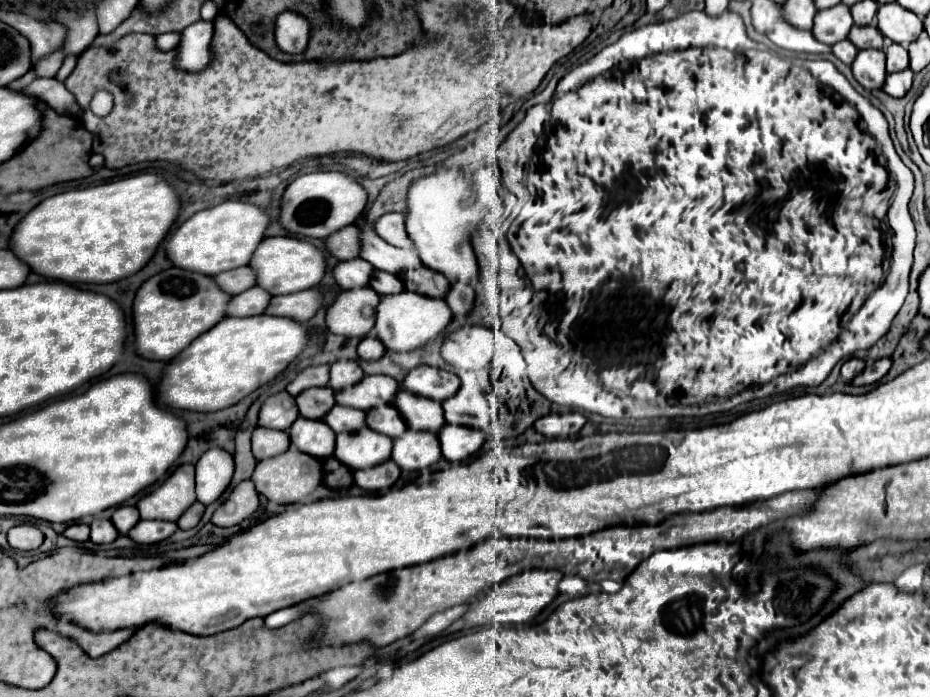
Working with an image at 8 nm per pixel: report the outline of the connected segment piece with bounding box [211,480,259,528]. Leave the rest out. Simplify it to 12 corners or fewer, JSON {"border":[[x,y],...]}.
{"border":[[251,480],[235,486],[211,522],[223,528],[241,524],[259,506]]}

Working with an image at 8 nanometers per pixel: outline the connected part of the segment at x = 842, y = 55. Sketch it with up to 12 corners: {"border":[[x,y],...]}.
{"border":[[851,40],[833,44],[833,54],[853,64],[859,48]]}

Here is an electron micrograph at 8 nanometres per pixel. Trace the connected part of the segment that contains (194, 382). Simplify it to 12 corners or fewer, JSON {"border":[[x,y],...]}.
{"border":[[227,316],[169,362],[159,400],[215,412],[271,382],[307,328]]}

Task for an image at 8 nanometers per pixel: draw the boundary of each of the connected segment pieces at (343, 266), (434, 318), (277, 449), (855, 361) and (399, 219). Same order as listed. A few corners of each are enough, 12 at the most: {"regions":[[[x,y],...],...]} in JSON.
{"regions":[[[363,258],[339,262],[333,270],[343,290],[369,286],[375,270]],[[381,296],[375,336],[413,352],[447,328],[445,300]],[[255,428],[253,456],[273,458],[289,448],[289,436]],[[849,358],[841,366],[841,380],[849,382],[865,370],[863,358]],[[385,214],[375,232],[397,248],[409,248],[405,216]]]}

